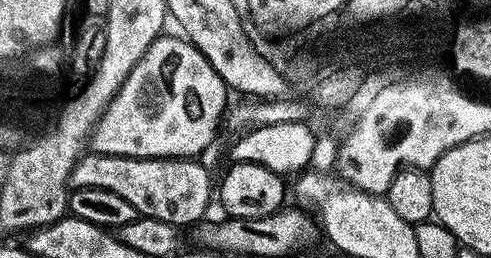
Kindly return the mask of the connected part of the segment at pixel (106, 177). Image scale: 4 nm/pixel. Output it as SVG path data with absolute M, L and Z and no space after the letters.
M93 151L81 156L74 166L72 188L97 188L110 190L118 198L126 198L140 216L153 216L155 220L170 222L177 226L195 225L209 214L208 203L214 200L214 180L208 168L196 158L134 158L115 156Z

